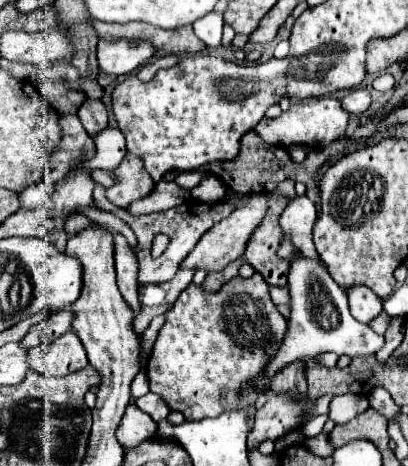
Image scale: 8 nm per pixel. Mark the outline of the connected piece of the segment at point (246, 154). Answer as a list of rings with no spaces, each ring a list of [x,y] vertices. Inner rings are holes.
[[[249,131],[253,135],[245,135],[243,141],[241,141],[241,153],[239,157],[235,157],[233,161],[215,161],[213,163],[213,173],[217,177],[221,177],[221,181],[235,193],[265,193],[269,189],[275,189],[277,183],[285,181],[285,179],[293,179],[293,181],[301,181],[307,185],[309,189],[309,197],[317,203],[317,209],[321,213],[321,207],[319,207],[319,171],[323,165],[327,163],[337,163],[341,157],[357,151],[357,141],[351,139],[351,137],[339,137],[335,143],[327,145],[325,149],[317,149],[317,151],[311,151],[307,155],[307,159],[303,163],[295,163],[287,149],[281,147],[281,145],[269,145],[265,143],[257,131]]]

